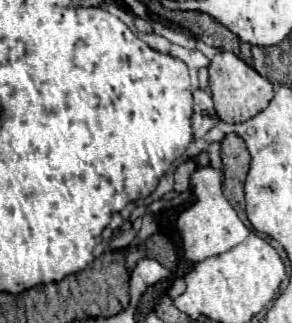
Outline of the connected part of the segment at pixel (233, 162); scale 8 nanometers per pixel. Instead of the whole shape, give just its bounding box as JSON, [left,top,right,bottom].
[220,134,250,226]

